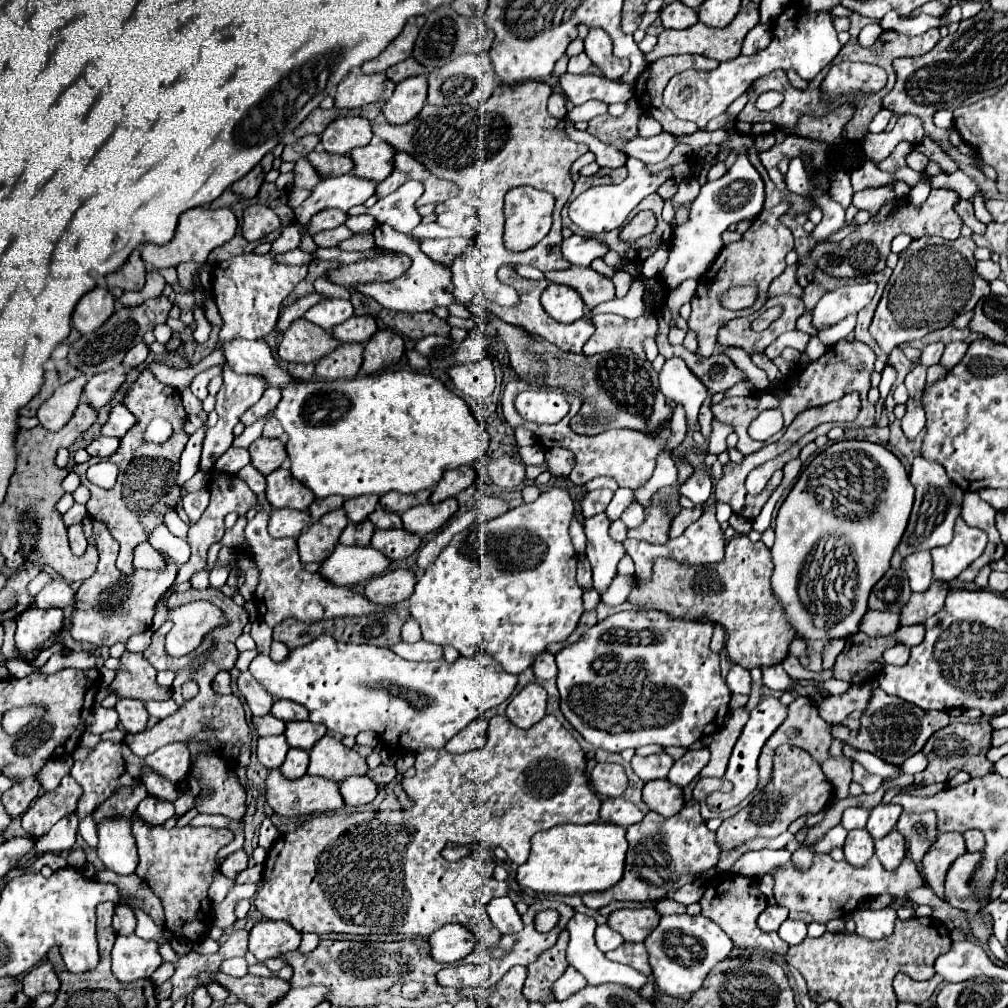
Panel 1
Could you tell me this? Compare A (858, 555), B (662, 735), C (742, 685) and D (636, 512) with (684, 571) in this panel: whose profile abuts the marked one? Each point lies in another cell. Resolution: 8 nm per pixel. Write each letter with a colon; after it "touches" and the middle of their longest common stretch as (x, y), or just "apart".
A: touches (778, 598)
B: touches (686, 618)
C: touches (742, 665)
D: apart

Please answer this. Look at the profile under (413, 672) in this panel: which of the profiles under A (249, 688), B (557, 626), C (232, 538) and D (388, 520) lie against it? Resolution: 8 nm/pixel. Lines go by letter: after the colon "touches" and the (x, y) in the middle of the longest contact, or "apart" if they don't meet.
A: touches (261, 684)
B: touches (492, 657)
C: apart
D: apart

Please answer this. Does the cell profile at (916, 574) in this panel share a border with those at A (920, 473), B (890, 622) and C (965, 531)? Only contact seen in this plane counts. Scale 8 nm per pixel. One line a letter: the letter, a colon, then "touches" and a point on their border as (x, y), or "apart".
A: touches (916, 551)
B: apart
C: touches (931, 565)

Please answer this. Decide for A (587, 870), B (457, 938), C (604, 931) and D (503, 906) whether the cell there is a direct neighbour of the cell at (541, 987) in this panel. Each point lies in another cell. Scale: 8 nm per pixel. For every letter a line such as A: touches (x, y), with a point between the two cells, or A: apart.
A: apart
B: apart
C: apart
D: apart

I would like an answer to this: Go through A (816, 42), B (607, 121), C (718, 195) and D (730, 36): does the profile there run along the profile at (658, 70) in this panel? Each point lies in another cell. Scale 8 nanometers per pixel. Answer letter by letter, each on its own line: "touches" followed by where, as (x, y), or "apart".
A: touches (690, 69)
B: touches (638, 104)
C: apart
D: touches (684, 54)

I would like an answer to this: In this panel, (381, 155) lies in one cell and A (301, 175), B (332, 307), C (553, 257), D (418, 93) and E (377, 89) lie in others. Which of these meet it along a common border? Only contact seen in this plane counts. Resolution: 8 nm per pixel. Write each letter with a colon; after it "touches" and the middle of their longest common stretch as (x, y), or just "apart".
A: apart
B: apart
C: touches (389, 145)
D: apart
E: apart

